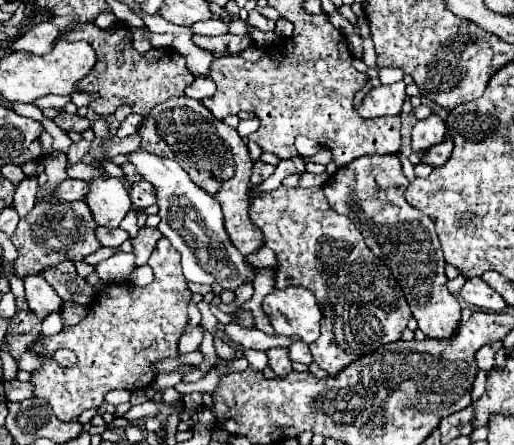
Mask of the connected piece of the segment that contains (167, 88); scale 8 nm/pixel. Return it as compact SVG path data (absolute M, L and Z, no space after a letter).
M118 20L108 30L102 30L96 24L76 24L76 28L72 28L72 32L64 32L64 36L60 36L60 38L68 40L68 42L86 40L96 50L96 56L98 56L96 68L92 68L92 72L88 76L84 76L84 80L80 80L78 92L92 94L90 106L100 116L114 114L114 110L122 104L128 104L134 114L148 116L148 112L154 106L162 104L164 100L168 100L172 96L184 96L184 88L194 82L192 72L186 68L184 56L178 54L170 46L150 48L146 52L146 56L152 56L152 58L144 64L144 56L134 50L132 32L126 24L122 24L122 20Z

